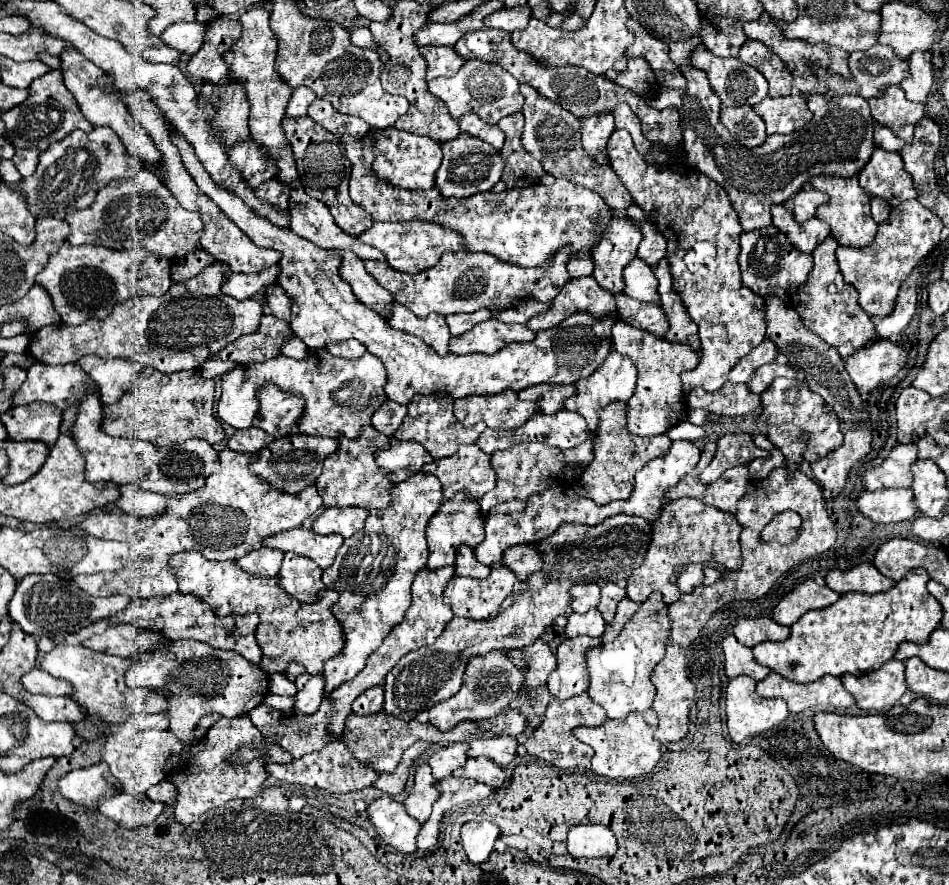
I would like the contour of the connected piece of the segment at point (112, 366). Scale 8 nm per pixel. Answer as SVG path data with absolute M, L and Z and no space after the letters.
M88 355L80 359L80 365L84 371L88 371L88 377L98 385L100 397L104 405L116 403L124 391L130 391L134 387L136 373L140 371L140 365L122 361L122 359L100 359L94 355Z

